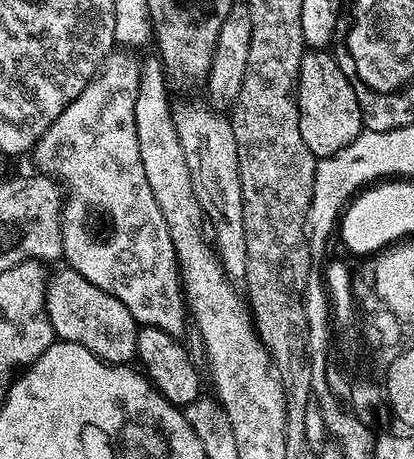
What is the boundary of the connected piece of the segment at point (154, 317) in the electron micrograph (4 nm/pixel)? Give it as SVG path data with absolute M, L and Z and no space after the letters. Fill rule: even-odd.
M128 68L120 70L118 76L128 78L128 84L116 88L116 84L102 84L96 77L93 78L92 83L58 115L54 124L50 124L47 132L37 140L30 158L36 161L36 166L40 169L37 171L41 175L47 176L54 172L54 179L65 187L80 188L77 194L71 195L66 210L63 257L68 258L67 265L81 273L91 284L123 302L140 326L162 328L162 332L180 336L183 335L184 316L186 320L182 277L178 271L174 244L162 216L162 208L158 208L154 192L150 192L150 183L146 181L146 171L142 168L142 152L138 152L134 100L140 80L134 80ZM72 126L74 130L88 130L82 132L86 136L68 136ZM89 206L93 206L96 212L94 216L86 216L86 208Z

